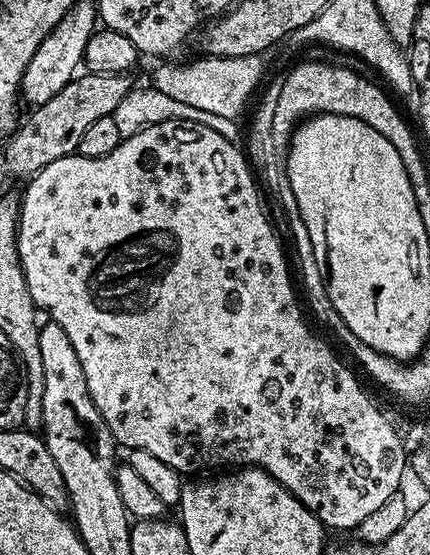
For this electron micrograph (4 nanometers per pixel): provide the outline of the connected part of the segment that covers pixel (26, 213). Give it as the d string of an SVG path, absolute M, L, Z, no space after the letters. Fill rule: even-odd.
M167 119L167 123L155 123L135 135L122 139L119 147L115 147L115 151L111 151L111 155L103 155L99 159L87 159L74 155L47 163L47 167L43 167L28 178L26 185L29 186L26 187L25 193L23 192L21 197L21 222L17 225L17 246L19 247L21 270L27 279L27 291L31 295L34 306L48 320L59 323L59 327L63 327L63 331L67 331L67 339L71 339L71 347L75 347L75 355L79 355L79 363L83 363L83 375L87 375L87 391L91 391L91 399L95 403L95 407L99 407L99 415L103 415L114 442L118 446L126 445L125 449L129 451L142 449L150 452L151 455L155 455L157 459L161 459L163 463L167 463L169 467L182 475L188 475L188 473L197 475L200 474L197 473L200 469L221 471L226 467L260 467L268 471L280 485L287 487L287 491L291 491L291 495L295 495L295 499L299 499L299 503L303 503L303 507L307 507L320 519L326 530L356 530L363 523L363 519L367 519L367 515L371 515L371 511L383 507L383 503L387 503L387 499L391 499L391 495L395 495L402 488L401 476L407 473L407 450L401 444L400 438L395 435L395 431L392 430L385 418L385 413L381 409L377 410L376 403L365 394L365 389L357 382L356 375L319 338L313 337L312 331L309 330L309 325L305 322L300 307L297 306L297 297L293 294L293 281L289 278L289 265L285 262L281 241L273 234L273 225L269 222L264 207L261 206L261 197L257 194L259 185L255 180L254 170L251 168L246 154L242 150L240 153L236 149L237 147L234 142L219 135L219 131L211 131L211 127L203 127L203 123L191 123L191 119Z

